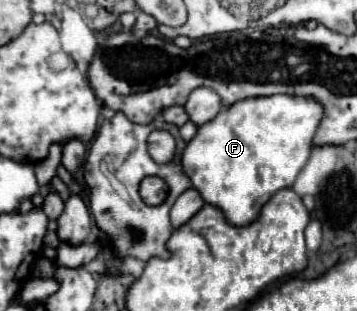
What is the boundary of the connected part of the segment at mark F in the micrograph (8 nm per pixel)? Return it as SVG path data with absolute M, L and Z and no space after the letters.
M272 94L240 100L228 108L224 108L214 120L202 124L198 134L186 144L182 154L184 172L188 172L192 186L204 196L204 202L216 204L224 208L230 224L252 224L262 206L282 188L290 188L304 168L306 160L314 150L314 134L324 118L324 106L312 96L288 96L288 94Z

